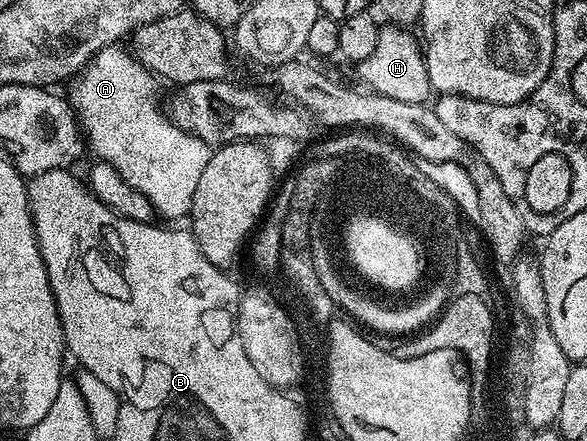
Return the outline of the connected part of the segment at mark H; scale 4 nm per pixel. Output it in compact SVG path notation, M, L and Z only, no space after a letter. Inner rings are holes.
M387 24L379 31L377 48L373 56L358 63L359 78L368 91L395 100L408 101L409 104L426 103L432 97L431 81L427 71L427 60L420 39L410 34L411 30ZM429 97L429 98L427 98Z

